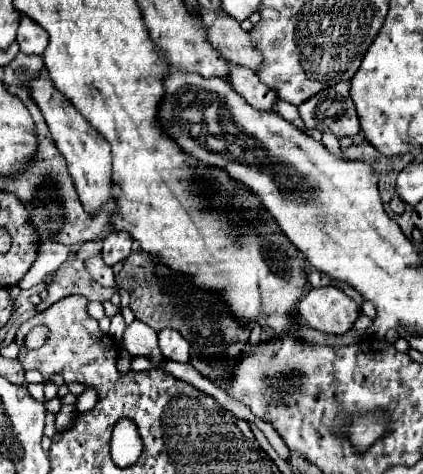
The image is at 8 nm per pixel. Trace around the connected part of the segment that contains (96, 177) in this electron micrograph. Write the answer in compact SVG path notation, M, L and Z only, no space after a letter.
M41 73L31 77L29 93L37 107L41 109L57 149L67 161L67 169L73 177L83 207L87 211L101 209L101 205L111 197L111 147L107 139L75 109L75 105L63 93L59 93L59 89L53 85L49 77L43 77Z

